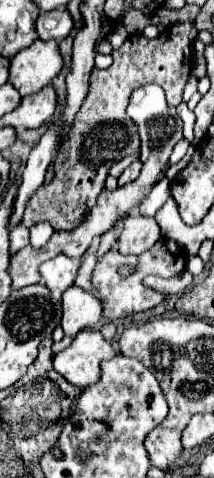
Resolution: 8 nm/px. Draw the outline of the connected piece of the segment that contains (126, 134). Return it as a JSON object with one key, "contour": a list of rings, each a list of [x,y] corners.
{"contour":[[[193,22],[171,24],[157,38],[133,34],[121,48],[111,52],[113,64],[107,70],[93,68],[85,102],[75,114],[73,126],[53,158],[55,176],[49,184],[43,184],[25,206],[21,222],[27,228],[47,220],[55,230],[73,230],[85,220],[85,214],[95,206],[95,200],[105,186],[109,168],[139,150],[137,124],[133,124],[125,112],[131,92],[141,84],[159,84],[167,94],[167,104],[177,106],[191,74],[193,40],[197,34]]]}

